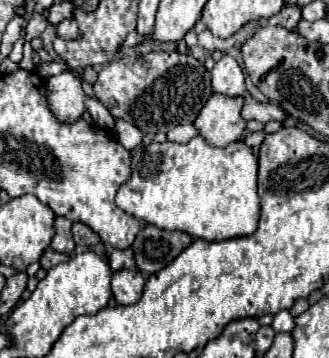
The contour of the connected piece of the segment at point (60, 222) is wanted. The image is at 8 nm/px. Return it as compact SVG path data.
M58 217L54 221L54 225L56 225L56 235L52 239L50 249L60 251L60 253L72 253L74 251L74 239L72 239L72 233L70 233L72 221L66 219L66 217Z

